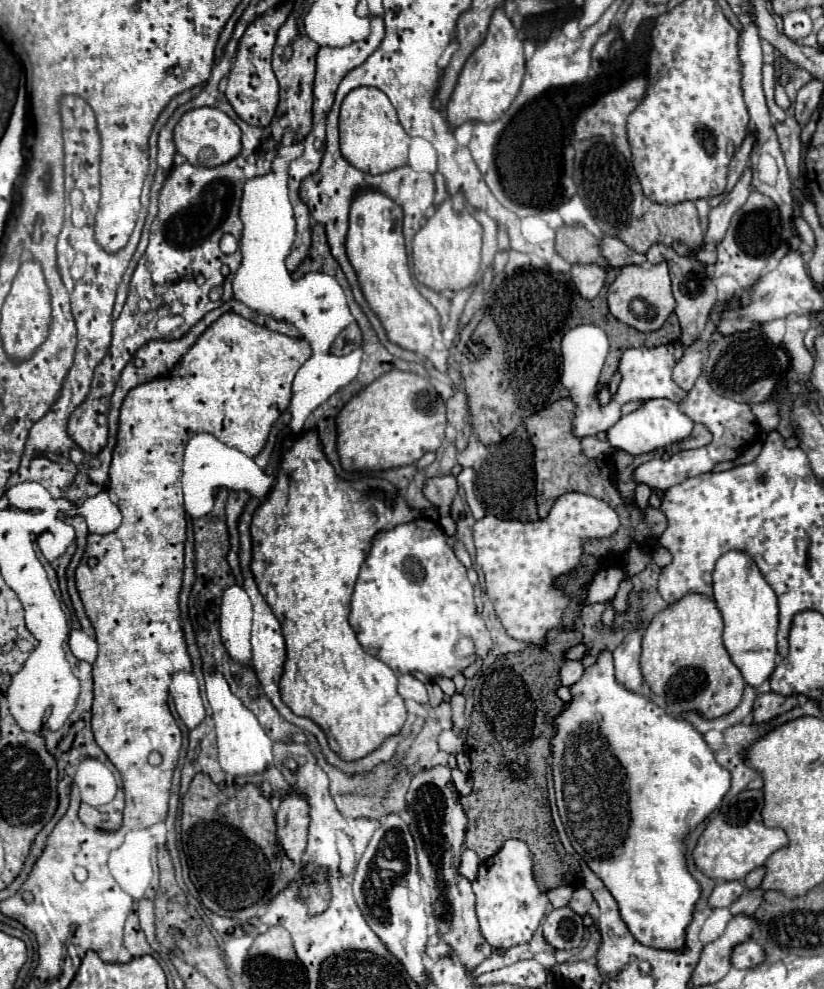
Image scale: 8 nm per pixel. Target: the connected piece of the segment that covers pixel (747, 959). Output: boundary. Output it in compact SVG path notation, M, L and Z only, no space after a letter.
M749 939L733 949L731 961L733 961L733 967L737 969L751 969L765 961L765 951L761 951L761 945L757 941Z

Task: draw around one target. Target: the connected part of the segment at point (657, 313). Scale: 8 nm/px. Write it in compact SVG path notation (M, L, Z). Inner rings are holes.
M667 263L639 267L639 265L627 265L621 269L617 279L611 283L607 293L609 311L615 319L621 323L627 323L629 327L637 331L657 331L663 327L667 317L675 309L675 299L671 295L671 281L669 281L669 269Z

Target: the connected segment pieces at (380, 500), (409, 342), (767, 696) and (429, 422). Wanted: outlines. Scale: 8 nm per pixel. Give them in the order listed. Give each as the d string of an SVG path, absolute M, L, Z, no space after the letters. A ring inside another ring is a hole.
M315 431L285 441L277 485L253 515L251 571L261 595L281 621L283 637L287 641L287 661L279 685L281 699L295 715L313 719L325 731L329 747L345 761L363 759L379 749L387 737L401 731L407 719L403 697L397 693L397 675L383 661L363 651L347 617L351 611L353 585L365 555L371 549L373 535L413 519L415 515L407 507L399 489L379 473L375 473L375 481L337 479L331 463L323 455Z
M373 189L361 191L351 205L349 233L345 243L347 255L357 273L363 297L385 327L389 341L429 359L435 369L447 373L449 349L441 335L439 315L437 309L417 291L411 279L401 223L403 211L397 203Z
M763 693L755 699L753 705L753 723L769 723L771 719L783 715L785 711L791 711L797 705L797 697L783 697L777 693Z
M389 371L363 387L335 417L337 453L345 471L385 471L419 461L445 439L445 401L427 377Z

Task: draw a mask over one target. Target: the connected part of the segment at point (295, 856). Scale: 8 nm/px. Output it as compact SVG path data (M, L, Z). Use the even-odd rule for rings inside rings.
M289 795L281 799L281 807L277 811L277 841L297 867L301 865L301 857L307 847L307 827L309 827L307 799L301 795Z

